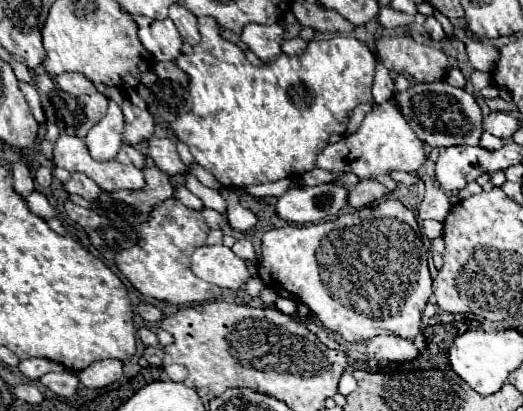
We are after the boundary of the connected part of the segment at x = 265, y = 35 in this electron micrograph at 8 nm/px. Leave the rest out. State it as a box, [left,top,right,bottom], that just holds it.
[240,23,282,63]

